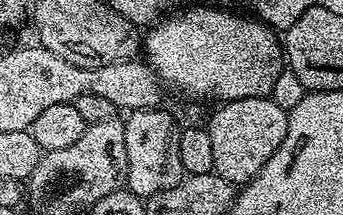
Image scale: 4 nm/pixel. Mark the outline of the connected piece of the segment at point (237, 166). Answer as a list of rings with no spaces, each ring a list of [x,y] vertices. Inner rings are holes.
[[[270,96],[233,99],[215,107],[211,119],[205,122],[213,147],[213,171],[232,184],[251,182],[258,178],[261,168],[265,168],[269,156],[281,148],[287,131],[288,111],[278,107]]]

